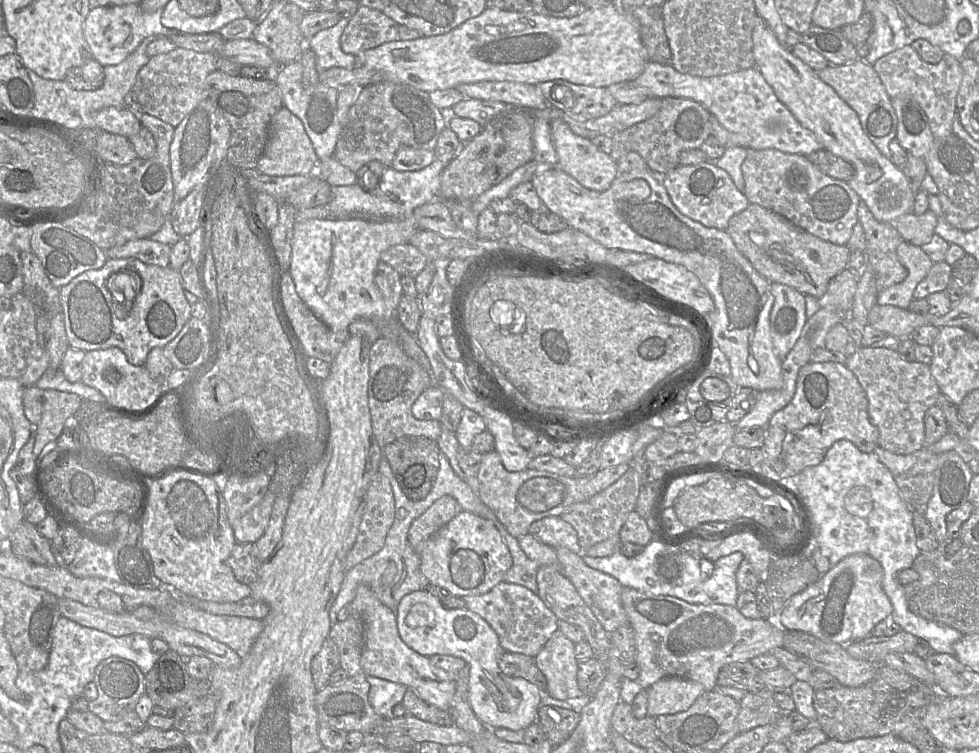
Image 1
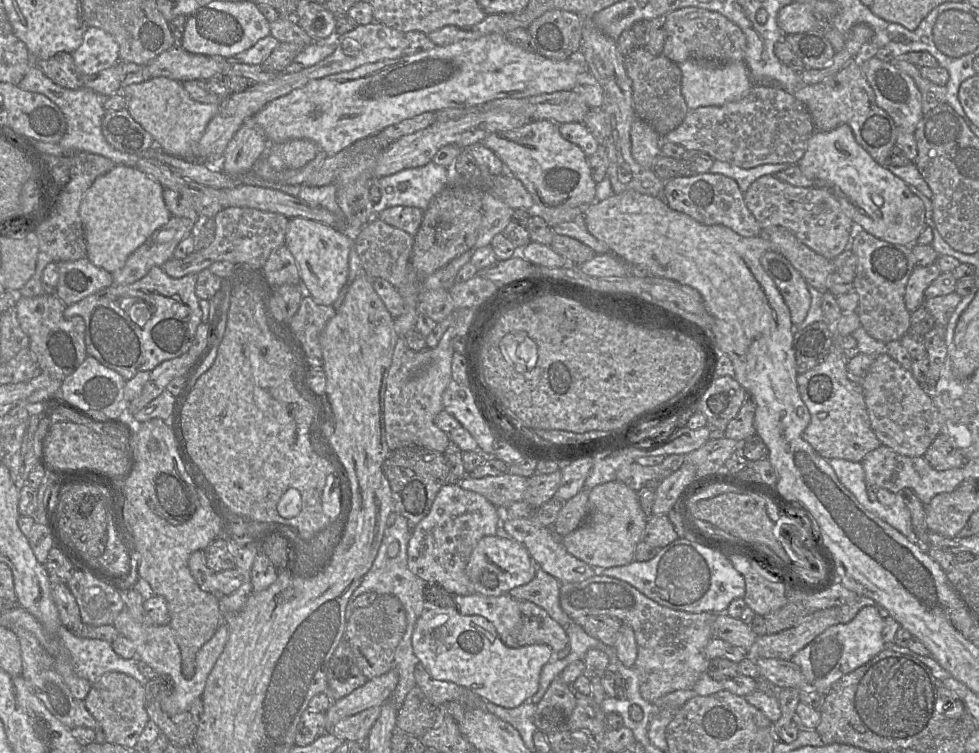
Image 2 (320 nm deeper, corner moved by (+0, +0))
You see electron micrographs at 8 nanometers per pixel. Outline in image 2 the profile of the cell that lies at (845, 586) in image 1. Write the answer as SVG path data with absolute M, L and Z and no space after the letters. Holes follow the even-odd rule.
M875 606L863 607L850 622L846 624L838 623L827 628L803 649L798 651L791 660L800 667L811 689L825 694L842 676L866 664L885 648L881 635L883 625L884 618Z

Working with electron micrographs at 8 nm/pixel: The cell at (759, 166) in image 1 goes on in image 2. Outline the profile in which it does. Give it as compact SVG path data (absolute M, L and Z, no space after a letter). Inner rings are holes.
M768 174L756 179L744 194L749 211L761 226L782 227L817 254L833 260L849 248L855 233L855 223L839 201L826 189L796 187Z

